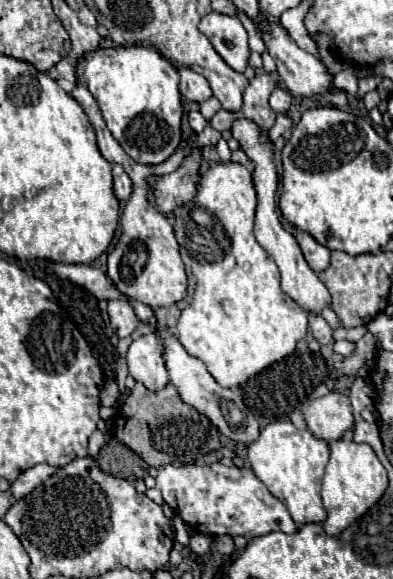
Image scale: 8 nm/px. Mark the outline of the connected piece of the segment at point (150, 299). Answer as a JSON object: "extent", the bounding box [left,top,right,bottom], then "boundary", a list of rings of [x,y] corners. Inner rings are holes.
{"extent":[71,86,222,308],"boundary":[[[79,86],[71,92],[73,98],[77,98],[77,102],[83,106],[85,114],[89,116],[91,126],[95,128],[97,134],[97,146],[101,150],[101,154],[109,160],[109,162],[117,162],[125,168],[125,172],[129,174],[131,182],[133,182],[133,194],[127,200],[123,214],[121,214],[121,238],[117,242],[117,246],[109,252],[107,258],[107,274],[113,280],[113,284],[127,296],[137,298],[153,308],[161,308],[161,306],[171,306],[179,300],[185,298],[187,294],[187,274],[185,274],[185,266],[181,262],[181,254],[179,254],[179,246],[173,234],[173,226],[169,224],[169,220],[149,202],[149,180],[147,178],[155,178],[155,176],[163,176],[167,172],[173,172],[181,166],[181,160],[185,160],[187,156],[193,154],[193,148],[203,146],[215,146],[222,138],[221,133],[215,130],[209,122],[202,132],[196,133],[193,146],[181,148],[179,152],[175,152],[169,160],[165,160],[163,164],[155,164],[155,166],[145,166],[135,162],[121,146],[119,142],[111,136],[111,132],[105,126],[105,120],[101,116],[101,110],[95,102],[95,98],[91,96],[91,92],[85,86]],[[143,242],[145,242],[145,260],[143,260]]]}

